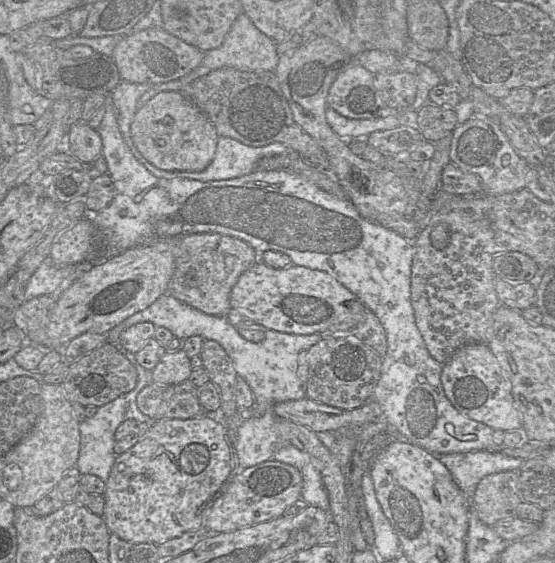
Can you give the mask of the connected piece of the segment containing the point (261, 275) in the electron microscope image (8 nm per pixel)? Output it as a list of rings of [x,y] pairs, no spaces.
[[[261,261],[239,277],[230,293],[230,305],[264,330],[293,335],[346,330],[361,322],[370,311],[351,291],[325,272],[293,264],[275,269]]]

